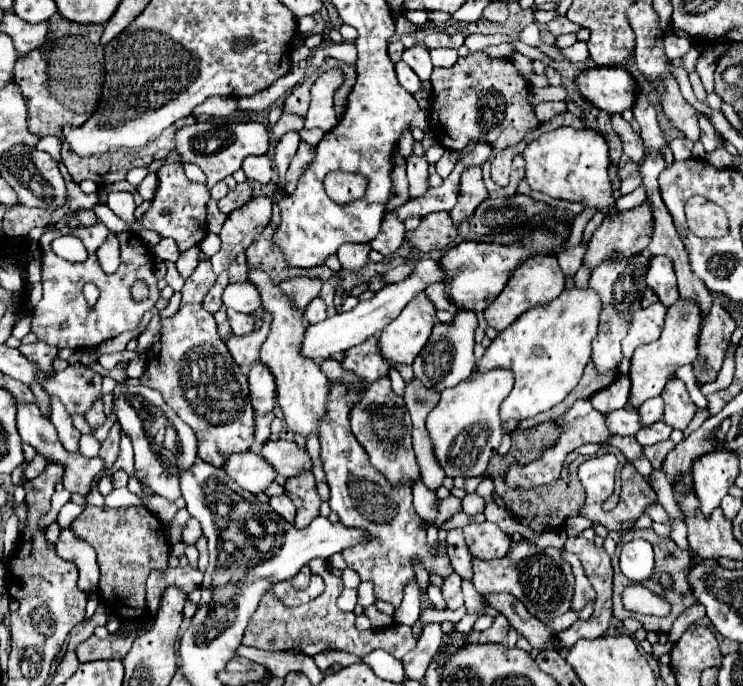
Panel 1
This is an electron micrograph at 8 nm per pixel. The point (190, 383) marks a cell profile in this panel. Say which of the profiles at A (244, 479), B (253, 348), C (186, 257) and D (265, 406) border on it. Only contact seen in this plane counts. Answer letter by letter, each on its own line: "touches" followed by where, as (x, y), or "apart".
A: touches (235, 453)
B: touches (231, 354)
C: touches (193, 270)
D: touches (249, 396)

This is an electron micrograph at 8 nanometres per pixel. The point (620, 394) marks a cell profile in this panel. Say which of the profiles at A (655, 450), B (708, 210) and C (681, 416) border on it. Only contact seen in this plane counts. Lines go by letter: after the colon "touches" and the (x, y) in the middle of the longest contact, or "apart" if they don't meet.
A: apart
B: apart
C: apart

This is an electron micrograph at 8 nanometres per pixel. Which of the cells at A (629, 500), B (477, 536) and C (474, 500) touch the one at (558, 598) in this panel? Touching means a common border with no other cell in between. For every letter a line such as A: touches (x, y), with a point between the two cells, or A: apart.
A: apart
B: touches (494, 558)
C: apart

